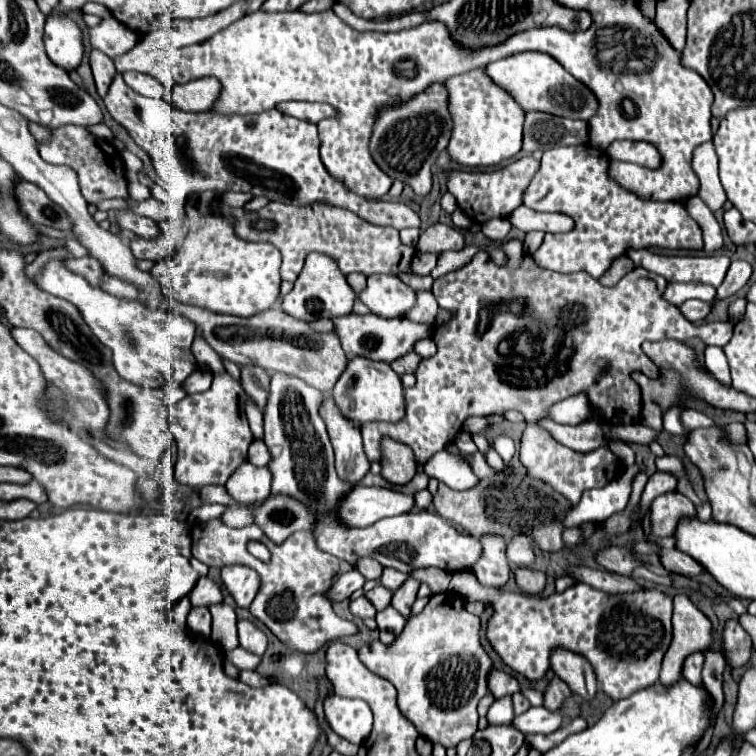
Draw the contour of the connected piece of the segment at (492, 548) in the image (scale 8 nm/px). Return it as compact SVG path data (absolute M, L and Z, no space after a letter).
M486 535L484 539L480 539L480 543L484 547L484 553L472 567L472 571L482 585L502 587L510 578L506 545L500 537L492 537L492 535Z

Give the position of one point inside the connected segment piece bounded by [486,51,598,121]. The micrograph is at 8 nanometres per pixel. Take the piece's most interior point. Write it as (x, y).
(535, 80)

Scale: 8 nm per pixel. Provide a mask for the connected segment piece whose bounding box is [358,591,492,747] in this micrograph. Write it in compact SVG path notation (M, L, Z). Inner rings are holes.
M448 591L448 593L432 595L430 601L426 603L426 607L422 609L422 613L418 613L418 615L412 617L412 619L408 619L406 629L398 635L398 639L396 639L390 647L384 647L380 641L372 641L372 643L366 643L364 647L360 647L360 649L358 649L358 655L360 655L360 661L362 661L372 673L376 673L376 675L388 679L388 681L396 687L396 691L398 691L398 707L400 707L402 715L414 723L416 731L418 731L422 737L430 739L432 743L442 743L444 747L456 747L460 741L470 739L470 737L478 731L478 713L476 713L476 705L478 705L478 701L488 693L488 689L486 689L486 679L488 679L488 671L490 671L490 667L492 667L492 661L490 661L490 657L486 655L486 651L482 649L482 645L480 645L478 631L480 631L480 619L478 619L476 615L464 611L464 601L462 601L460 595Z

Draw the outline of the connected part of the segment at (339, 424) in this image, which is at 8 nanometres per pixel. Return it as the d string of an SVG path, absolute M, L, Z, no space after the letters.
M326 399L320 409L322 419L326 421L330 441L336 449L336 473L342 481L348 481L350 485L358 485L364 475L370 471L370 461L364 453L362 437L354 421L348 421L342 417L338 407L332 399Z

